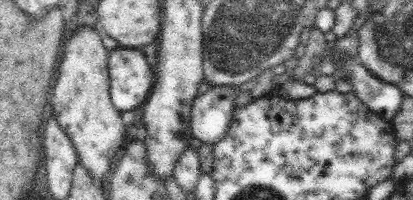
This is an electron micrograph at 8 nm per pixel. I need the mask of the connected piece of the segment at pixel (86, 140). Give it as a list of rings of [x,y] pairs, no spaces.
[[[82,26],[62,46],[58,79],[52,90],[52,113],[66,135],[72,139],[78,162],[82,163],[97,181],[115,163],[122,151],[126,128],[122,113],[112,104],[109,91],[108,50],[104,48],[98,32]]]

